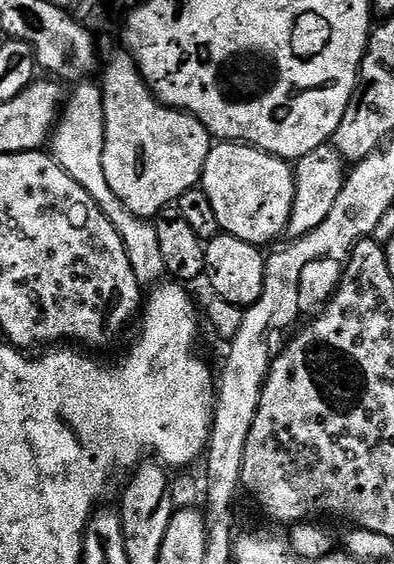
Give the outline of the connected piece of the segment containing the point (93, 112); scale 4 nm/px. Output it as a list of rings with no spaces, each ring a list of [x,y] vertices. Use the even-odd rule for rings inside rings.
[[[82,82],[77,85],[78,93],[65,101],[60,112],[60,119],[52,133],[52,155],[58,165],[88,194],[92,194],[92,202],[104,210],[104,214],[116,226],[116,234],[120,234],[120,242],[124,242],[124,250],[128,250],[128,262],[132,262],[132,270],[143,286],[154,286],[166,276],[164,257],[160,255],[160,237],[157,236],[153,223],[149,219],[132,214],[116,194],[108,186],[108,178],[104,178],[104,130],[106,129],[106,111],[102,105],[102,89],[97,83]]]

